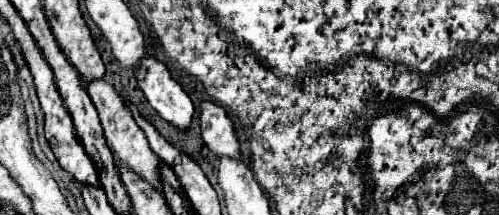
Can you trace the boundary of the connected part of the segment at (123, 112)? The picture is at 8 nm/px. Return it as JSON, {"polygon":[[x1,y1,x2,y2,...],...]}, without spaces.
{"polygon":[[94,79,90,83,86,83,86,91,100,115,100,123,104,129,104,137,110,149,114,149,116,157,120,163,126,163,134,173,138,173,142,179,146,179,148,183,152,183,154,187,160,187,160,173,158,173,158,157,156,153,150,149,142,129,136,125,130,109,126,107,126,103,122,101,122,97,114,91,112,85,108,85,104,79]]}

